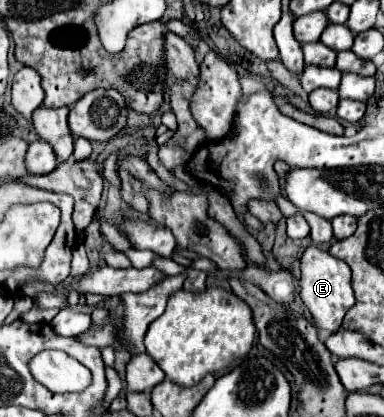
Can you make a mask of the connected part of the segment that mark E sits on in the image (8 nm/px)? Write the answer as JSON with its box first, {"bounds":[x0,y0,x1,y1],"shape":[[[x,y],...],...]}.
{"bounds":[300,246,354,334],"shape":[[[310,246],[302,254],[300,270],[302,270],[300,298],[304,306],[310,310],[314,326],[318,330],[328,330],[328,334],[334,334],[340,328],[348,308],[352,308],[354,304],[354,292],[350,286],[350,268],[346,266],[346,262],[330,256],[326,250],[318,246]]]}

